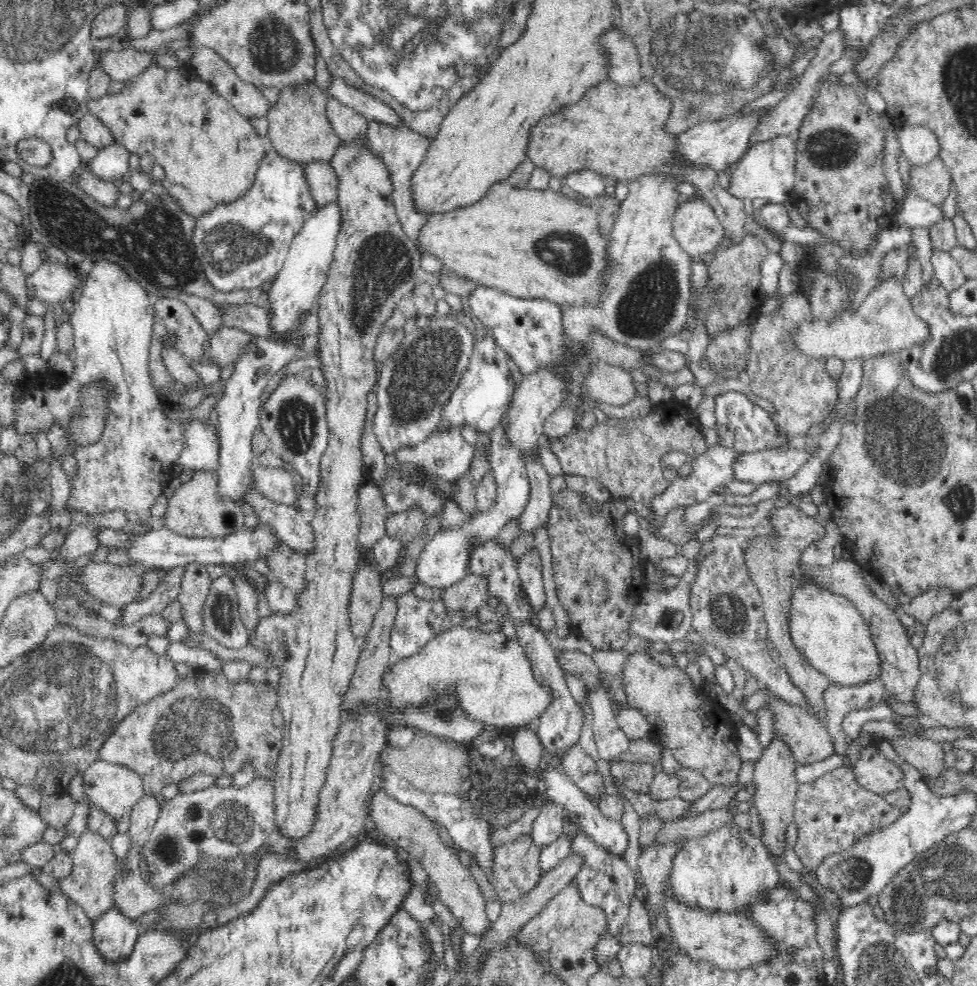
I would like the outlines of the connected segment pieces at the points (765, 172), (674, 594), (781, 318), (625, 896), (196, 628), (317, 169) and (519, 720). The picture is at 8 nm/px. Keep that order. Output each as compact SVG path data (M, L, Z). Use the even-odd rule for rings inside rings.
M774 136L766 142L751 145L746 150L746 154L734 164L732 173L729 174L729 193L741 201L744 198L750 200L764 198L769 202L783 203L785 200L792 199L797 159L795 141L790 136Z
M696 576L679 577L679 583L665 593L652 590L650 587L642 591L638 604L631 613L629 634L638 634L643 640L652 642L674 642L683 640L692 628L692 613L690 612L690 584Z
M796 291L788 296L783 296L782 304L778 313L758 316L753 320L751 354L750 363L746 366L748 374L751 379L750 387L752 393L759 398L767 398L775 406L775 413L770 415L770 419L776 423L782 433L788 436L806 435L806 430L812 428L814 424L823 422L827 416L829 409L837 402L837 390L835 390L835 382L833 378L828 375L826 369L828 364L824 360L818 358L808 357L804 353L800 353L794 347L794 337L792 332L799 328L803 322L812 322L814 315L808 299L800 292Z
M569 825L566 828L570 838L570 852L581 856L585 861L581 872L575 878L578 891L580 891L580 895L586 904L591 907L600 907L605 911L607 932L602 934L602 940L594 948L594 961L602 969L608 962L617 958L618 951L621 948L616 936L620 932L620 926L623 926L629 917L631 900L634 898L634 890L636 890L637 885L636 879L622 858L608 853L589 834L582 832L579 828L574 826L571 829Z
M205 564L184 565L184 578L180 584L180 594L178 594L177 601L181 604L181 610L185 617L185 623L190 628L190 634L205 632L201 613L206 596L210 592L210 584L212 584L212 578L208 575Z
M329 161L303 164L303 171L317 208L337 200L338 175Z
M458 623L446 632L438 632L418 654L406 658L394 657L382 674L381 688L387 692L388 701L398 709L410 705L423 707L432 701L452 695L456 697L456 705L462 707L462 711L466 711L471 720L482 722L485 727L499 732L532 725L552 702L552 691L538 683L534 677L532 663L518 639L506 637L501 630L483 632L476 627L466 628Z

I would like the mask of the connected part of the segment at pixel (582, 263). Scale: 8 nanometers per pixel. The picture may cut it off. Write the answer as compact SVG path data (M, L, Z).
M504 181L492 184L476 204L442 214L426 214L426 224L420 228L418 247L420 251L440 259L445 271L450 274L520 299L548 300L561 308L565 305L596 305L607 290L605 273L609 266L609 236L603 236L598 229L598 215L588 203L578 204L566 198L560 191L550 188L541 191L519 189Z

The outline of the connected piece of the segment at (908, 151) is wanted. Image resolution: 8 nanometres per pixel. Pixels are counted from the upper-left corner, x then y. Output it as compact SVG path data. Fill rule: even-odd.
M904 125L896 130L903 154L912 165L926 165L940 154L936 133L922 125Z

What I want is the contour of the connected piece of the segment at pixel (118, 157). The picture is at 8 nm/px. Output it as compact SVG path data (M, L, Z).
M114 142L106 148L98 149L96 156L86 166L98 178L116 183L129 176L128 158L130 155L125 146Z

